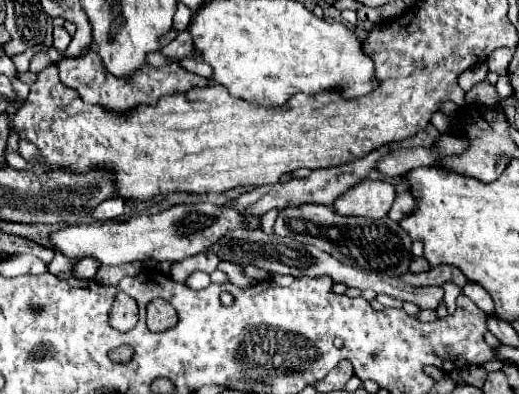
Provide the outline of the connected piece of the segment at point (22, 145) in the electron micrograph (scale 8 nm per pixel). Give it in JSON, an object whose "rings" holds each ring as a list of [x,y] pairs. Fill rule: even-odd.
{"rings":[[[19,141],[19,155],[27,161],[33,161],[33,159],[39,159],[39,151],[33,143],[29,141]]]}

